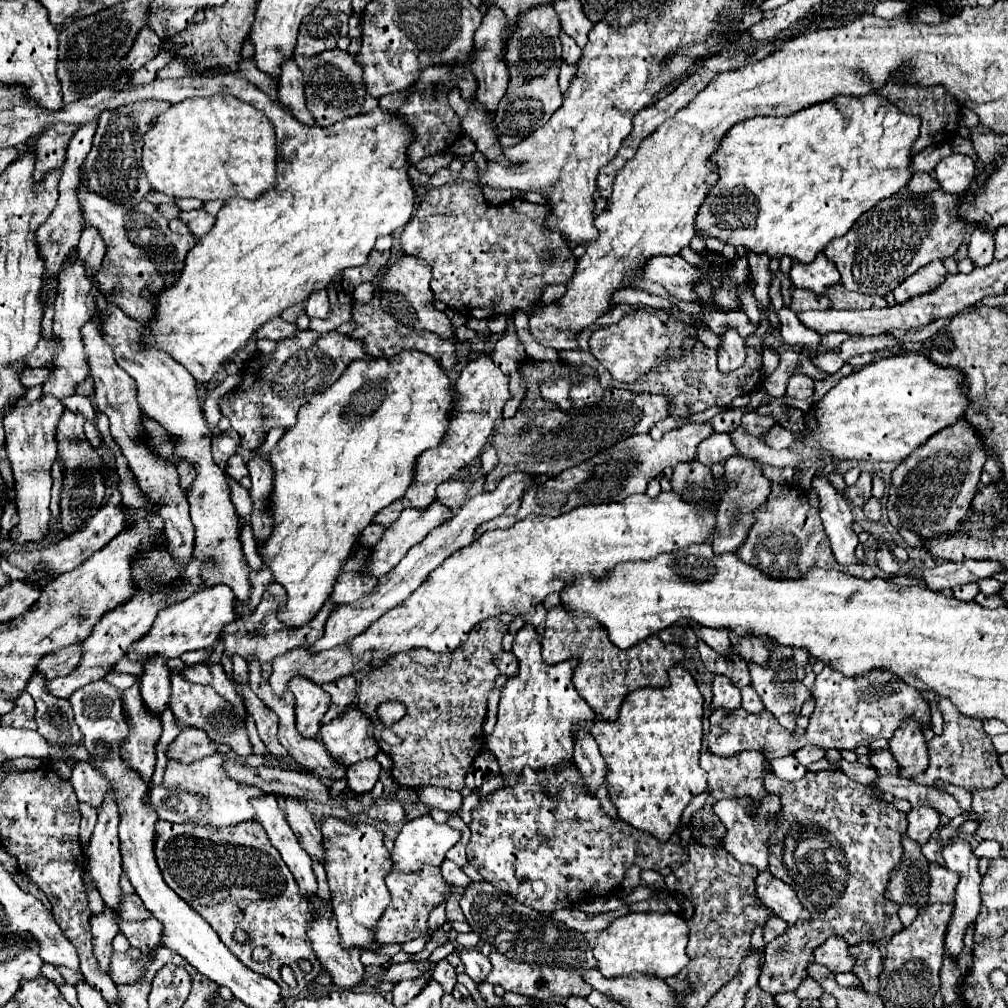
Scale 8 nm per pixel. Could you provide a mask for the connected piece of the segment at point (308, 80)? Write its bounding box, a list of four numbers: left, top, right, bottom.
[295,48,365,126]

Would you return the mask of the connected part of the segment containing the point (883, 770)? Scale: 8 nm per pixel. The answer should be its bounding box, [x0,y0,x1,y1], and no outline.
[869,750,897,776]

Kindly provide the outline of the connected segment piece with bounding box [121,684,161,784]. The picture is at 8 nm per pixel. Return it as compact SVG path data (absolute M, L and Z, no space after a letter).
M139 684L125 690L125 706L129 706L129 722L133 722L133 726L129 726L129 742L125 742L121 756L145 778L145 782L151 784L155 770L155 744L161 736L161 720L143 706L139 692Z

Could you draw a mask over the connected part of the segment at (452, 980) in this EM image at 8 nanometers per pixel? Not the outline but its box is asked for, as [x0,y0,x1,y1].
[431,960,457,994]

